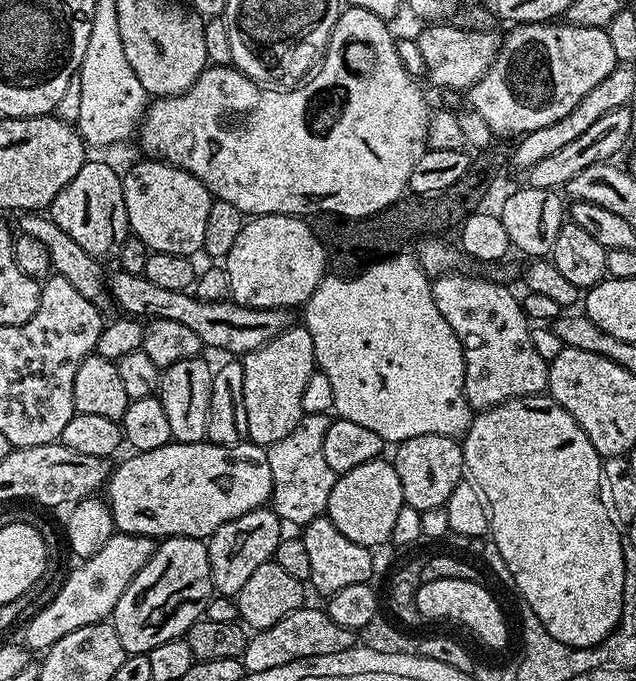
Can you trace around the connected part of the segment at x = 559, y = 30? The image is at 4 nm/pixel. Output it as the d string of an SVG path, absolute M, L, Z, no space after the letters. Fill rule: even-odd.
M545 22L542 24L517 24L509 27L509 29L508 33L503 33L500 49L497 50L494 62L486 70L486 74L482 74L480 81L473 84L466 92L466 96L472 99L470 108L485 119L486 126L497 137L512 136L511 138L519 138L525 136L528 132L542 130L542 126L550 126L550 122L558 122L558 118L566 118L566 114L570 114L570 110L574 110L574 106L578 106L578 102L582 102L582 98L586 98L586 94L590 94L590 90L594 90L594 86L598 86L598 82L602 82L602 78L606 78L618 67L616 55L610 46L610 38L603 28L574 26L567 22Z

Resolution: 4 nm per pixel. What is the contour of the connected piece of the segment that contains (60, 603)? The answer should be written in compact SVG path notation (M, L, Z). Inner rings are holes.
M117 531L89 560L81 560L76 569L64 580L64 585L56 592L56 597L29 622L24 628L22 644L29 650L47 650L51 644L58 642L66 634L78 630L82 626L90 626L107 621L112 615L114 606L118 606L118 598L130 586L134 574L146 566L152 556L153 537L135 536Z

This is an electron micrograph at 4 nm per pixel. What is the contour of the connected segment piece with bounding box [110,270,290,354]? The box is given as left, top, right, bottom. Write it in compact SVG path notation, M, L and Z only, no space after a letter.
M114 271L110 276L110 296L121 308L121 313L132 318L155 318L182 322L182 326L194 330L198 334L201 345L221 348L224 354L243 354L252 352L258 346L270 342L278 334L289 327L289 313L282 308L247 308L241 304L232 303L231 299L218 302L206 302L196 299L191 291L175 292L162 290L162 286L154 286L143 275Z

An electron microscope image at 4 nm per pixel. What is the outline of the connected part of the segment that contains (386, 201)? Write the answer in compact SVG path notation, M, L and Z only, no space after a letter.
M345 7L341 11L338 22L328 39L328 49L324 51L318 67L299 86L292 86L289 92L276 92L275 87L261 86L257 81L245 76L235 66L209 66L197 78L195 84L185 88L179 94L161 96L153 99L144 110L144 118L138 129L138 141L145 157L163 160L173 164L175 168L186 170L198 178L212 193L215 199L230 202L230 206L238 206L245 217L253 216L299 216L311 217L313 214L331 214L332 216L370 216L389 208L393 202L405 195L410 170L414 170L414 162L426 150L428 143L428 122L430 107L424 92L419 88L417 77L408 72L402 64L396 49L397 40L391 36L385 17L374 14L370 10Z

